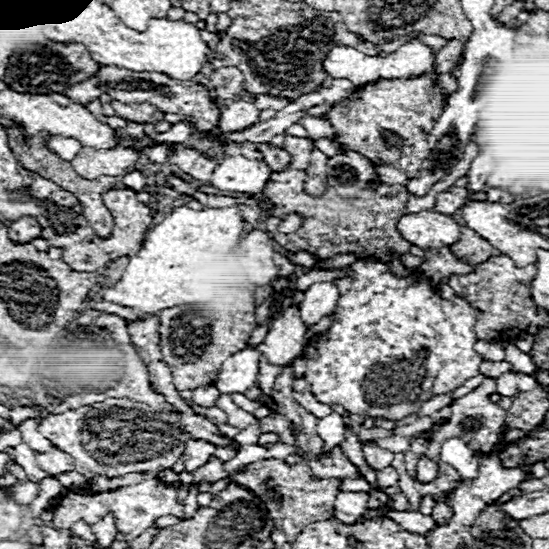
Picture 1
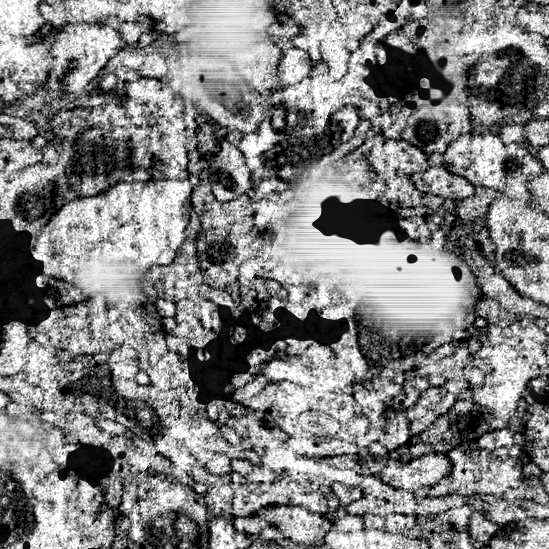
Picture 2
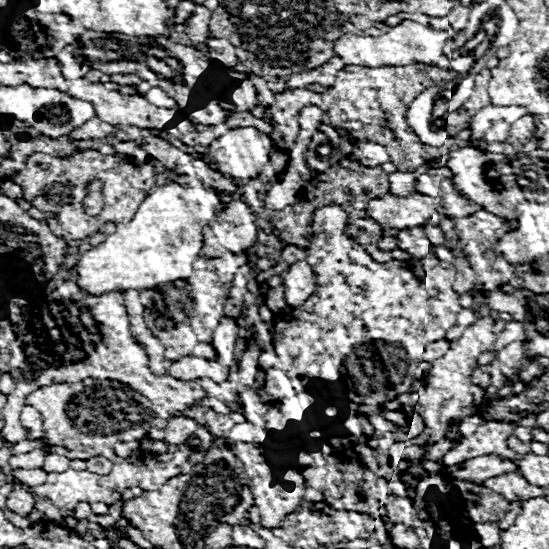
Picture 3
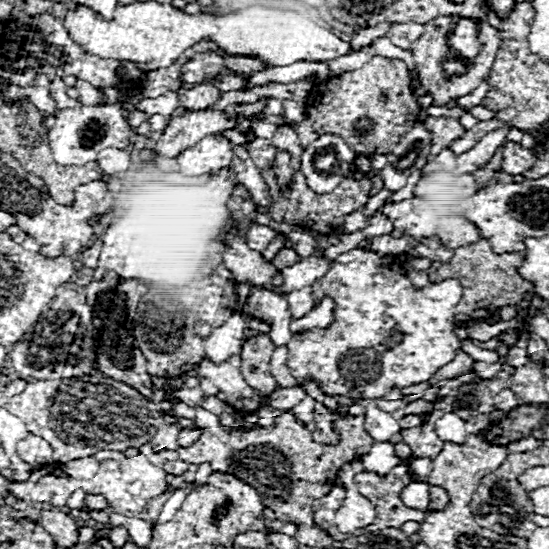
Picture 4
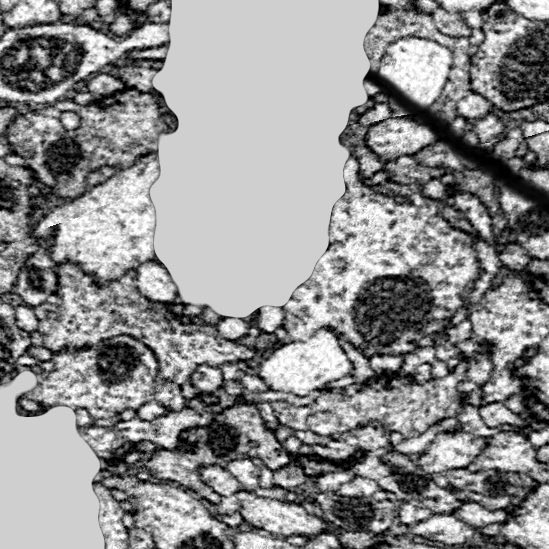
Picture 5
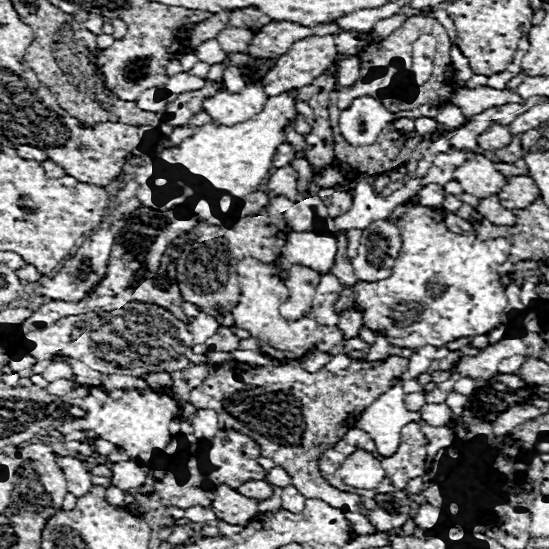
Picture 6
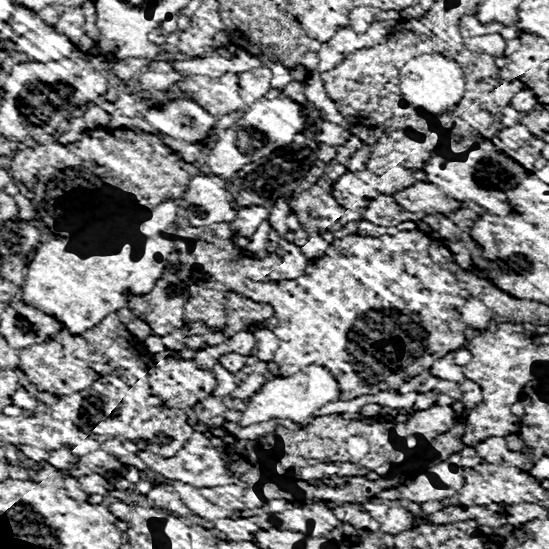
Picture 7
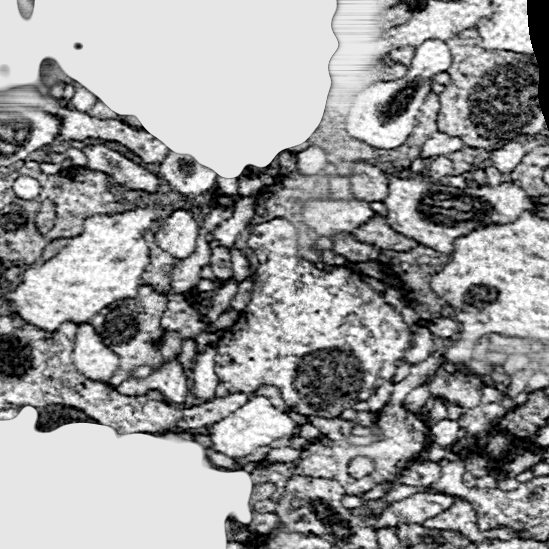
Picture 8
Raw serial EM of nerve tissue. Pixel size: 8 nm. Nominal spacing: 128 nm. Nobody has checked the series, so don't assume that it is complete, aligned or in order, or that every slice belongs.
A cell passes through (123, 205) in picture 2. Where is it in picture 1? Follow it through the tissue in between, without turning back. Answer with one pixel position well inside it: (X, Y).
(182, 261)

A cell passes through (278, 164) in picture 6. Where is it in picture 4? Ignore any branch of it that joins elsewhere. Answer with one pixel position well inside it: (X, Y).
(236, 203)

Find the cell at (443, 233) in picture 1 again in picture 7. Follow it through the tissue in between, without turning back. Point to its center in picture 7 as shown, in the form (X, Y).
(355, 191)

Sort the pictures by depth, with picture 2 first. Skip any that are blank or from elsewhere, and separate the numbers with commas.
2, 7, 5, 8, 3, 1, 4, 6

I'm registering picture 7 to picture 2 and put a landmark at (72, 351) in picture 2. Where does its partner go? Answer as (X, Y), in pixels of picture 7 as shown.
(62, 388)

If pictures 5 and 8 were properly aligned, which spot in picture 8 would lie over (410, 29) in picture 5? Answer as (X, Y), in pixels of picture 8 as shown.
(379, 65)

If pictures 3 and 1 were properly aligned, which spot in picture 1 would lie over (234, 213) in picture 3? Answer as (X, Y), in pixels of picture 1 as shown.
(249, 236)

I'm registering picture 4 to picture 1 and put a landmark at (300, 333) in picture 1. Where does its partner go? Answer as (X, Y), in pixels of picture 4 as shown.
(273, 316)

